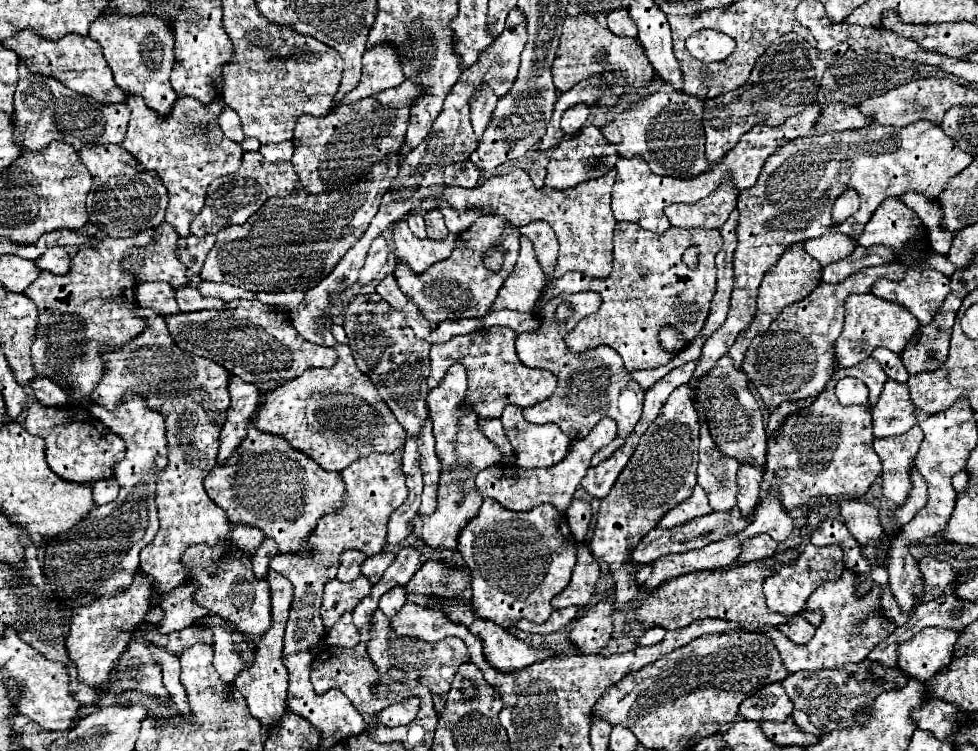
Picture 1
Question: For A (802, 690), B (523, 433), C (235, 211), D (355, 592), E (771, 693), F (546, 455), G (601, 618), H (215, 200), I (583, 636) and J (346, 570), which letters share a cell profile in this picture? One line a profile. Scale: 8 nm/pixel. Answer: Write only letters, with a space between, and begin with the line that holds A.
A
B F
C H
D
E
G I
J

